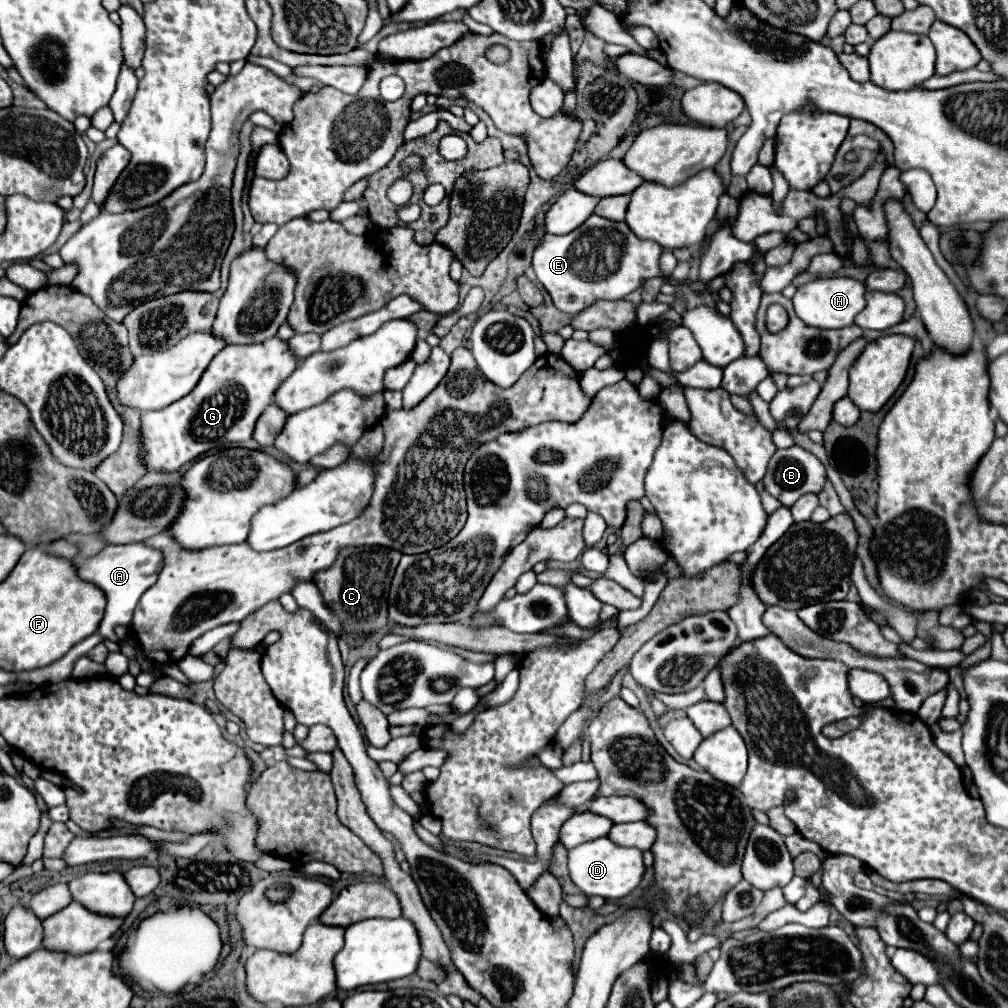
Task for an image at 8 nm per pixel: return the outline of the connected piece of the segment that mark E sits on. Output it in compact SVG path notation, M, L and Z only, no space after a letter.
M593 214L579 228L575 228L575 232L569 232L567 236L545 234L543 240L539 242L539 246L535 248L533 270L537 274L537 280L543 284L543 288L551 294L553 304L561 312L575 314L575 312L581 312L583 308L589 308L595 300L619 300L619 298L631 294L633 290L637 290L641 286L641 280L647 280L647 278L675 280L673 276L661 272L661 268L659 268L661 252L663 252L663 248L659 248L659 244L655 244L651 240L639 240L631 232L627 222L613 222L603 216Z

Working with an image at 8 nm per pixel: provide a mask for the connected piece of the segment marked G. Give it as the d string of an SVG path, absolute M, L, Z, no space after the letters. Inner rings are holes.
M271 340L251 346L227 346L211 360L203 380L183 400L143 414L143 460L151 470L173 472L201 454L225 442L247 442L263 410L273 402L275 390L299 366L299 358L285 340Z

